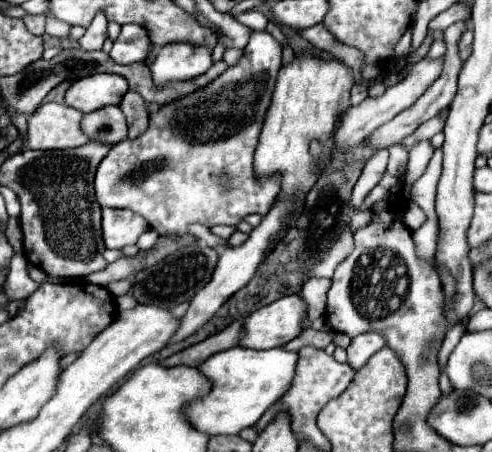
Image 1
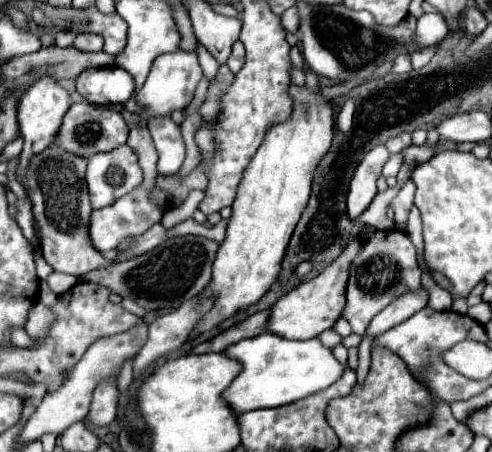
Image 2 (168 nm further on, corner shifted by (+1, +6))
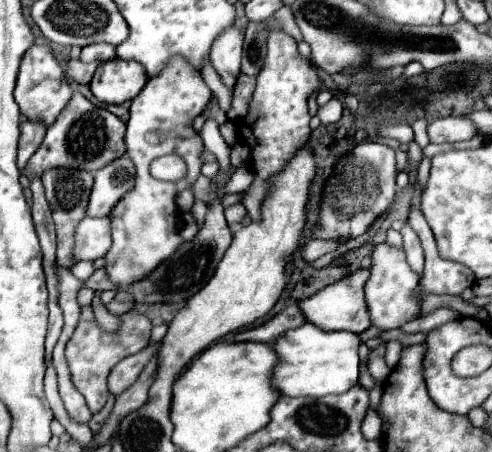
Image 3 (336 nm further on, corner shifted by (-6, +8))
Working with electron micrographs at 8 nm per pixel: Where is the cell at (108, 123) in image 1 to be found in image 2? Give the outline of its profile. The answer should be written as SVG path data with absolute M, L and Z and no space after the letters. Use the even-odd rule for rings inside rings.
M79 102L79 104L73 104L69 108L69 112L65 114L63 126L61 126L55 142L61 148L65 148L67 152L87 158L91 154L107 152L107 150L113 150L113 148L125 144L127 134L129 134L129 128L127 128L123 116L113 106L93 106L89 102Z

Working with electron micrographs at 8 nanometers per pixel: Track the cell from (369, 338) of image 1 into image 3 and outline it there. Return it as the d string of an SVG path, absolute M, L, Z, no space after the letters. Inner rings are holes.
M410 206L406 220L420 236L424 256L426 256L426 268L424 268L424 276L418 286L418 298L422 298L426 292L462 294L466 288L470 288L476 282L476 276L472 276L470 268L464 268L464 264L456 264L452 260L444 260L438 254L434 234L432 234L424 214L418 208Z

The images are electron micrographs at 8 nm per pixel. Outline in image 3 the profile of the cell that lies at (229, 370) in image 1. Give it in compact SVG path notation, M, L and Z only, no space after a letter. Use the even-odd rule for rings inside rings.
M304 324L302 328L288 330L274 344L280 358L274 370L276 388L284 396L328 396L344 394L358 382L360 338L352 332L320 332L316 324Z

